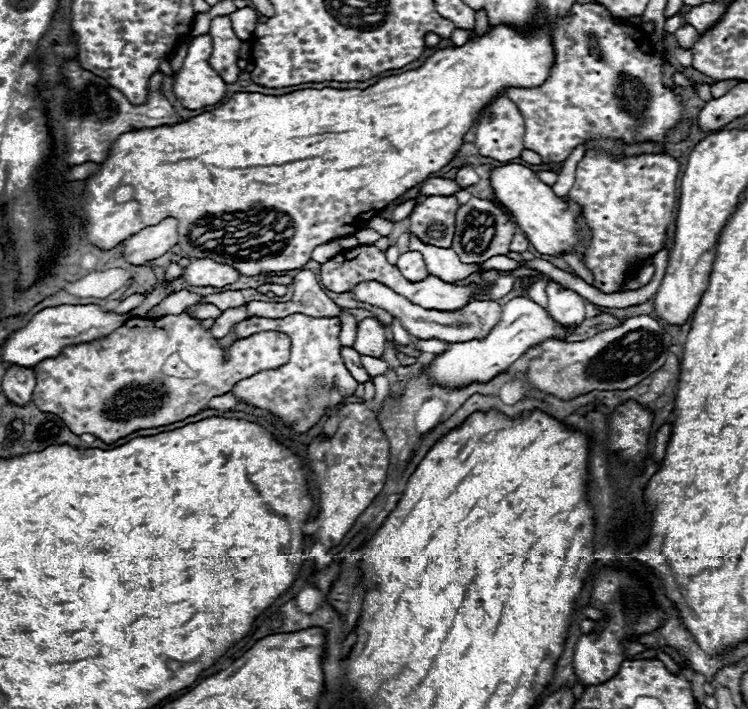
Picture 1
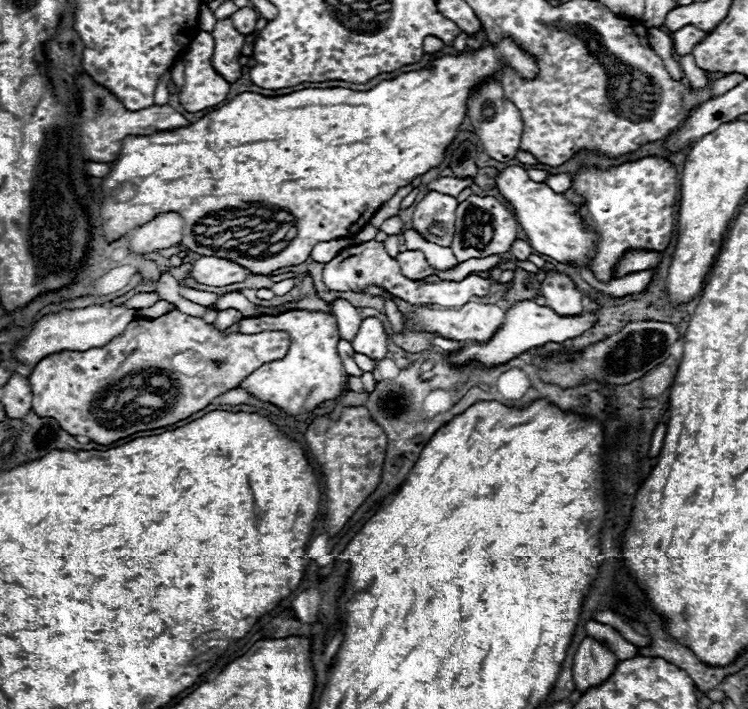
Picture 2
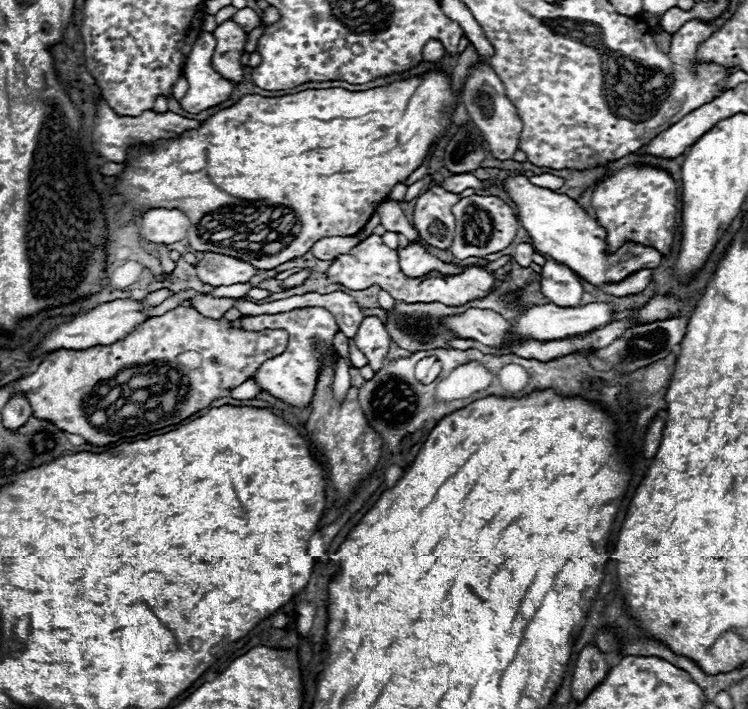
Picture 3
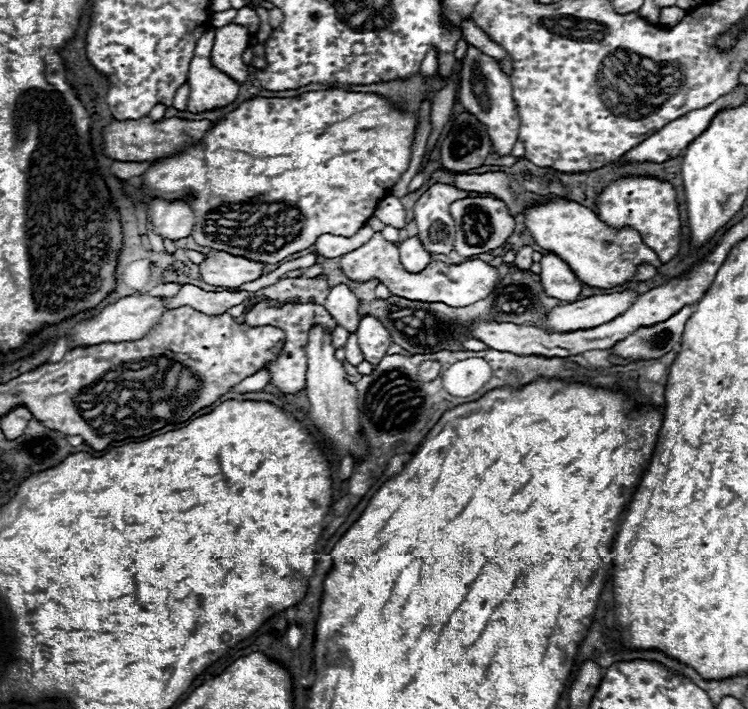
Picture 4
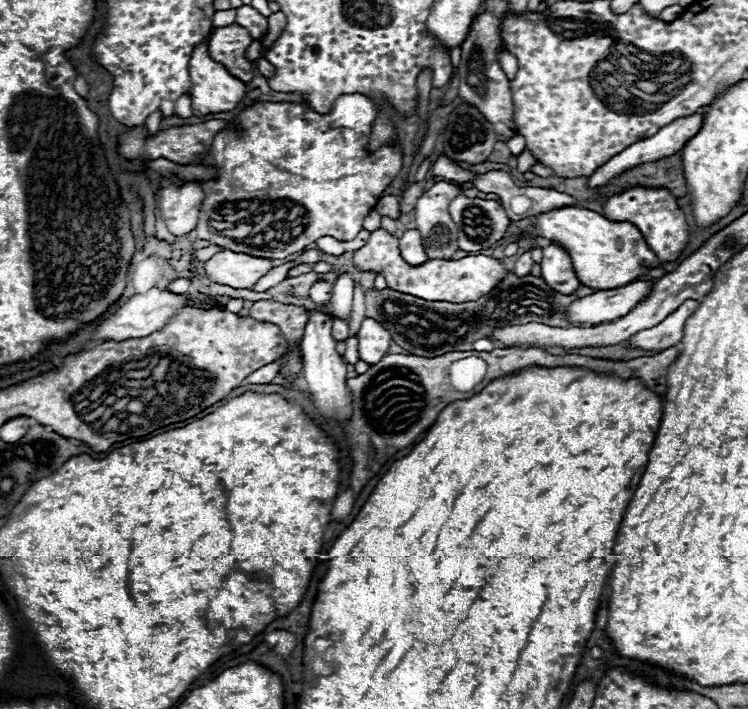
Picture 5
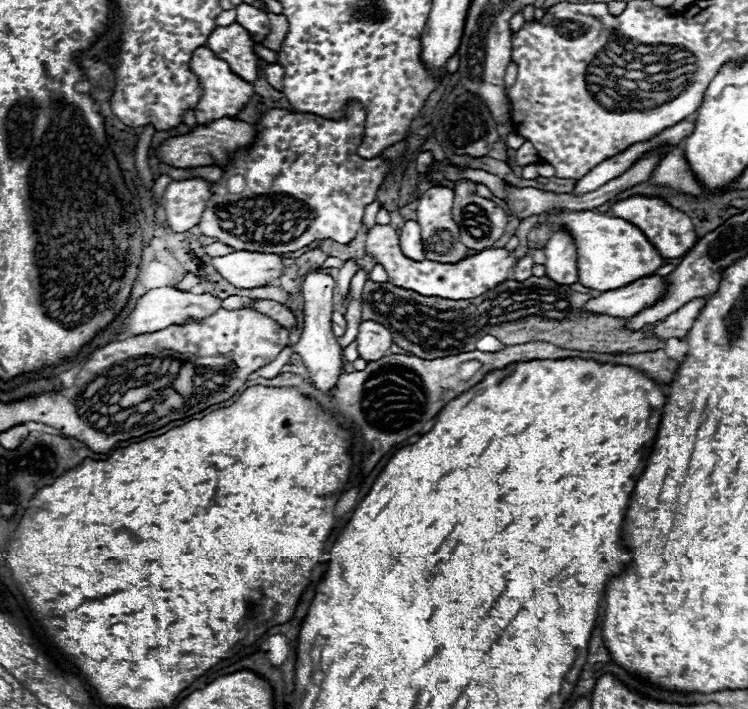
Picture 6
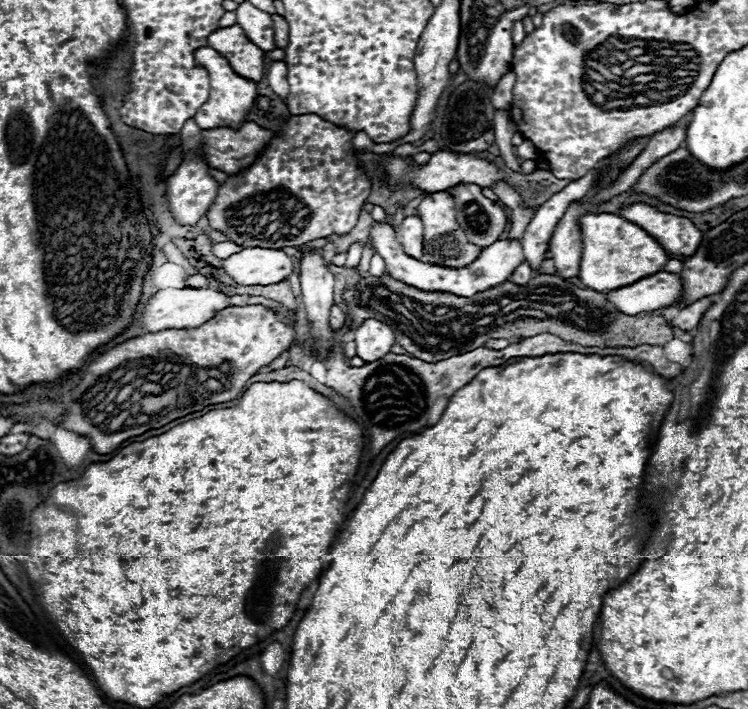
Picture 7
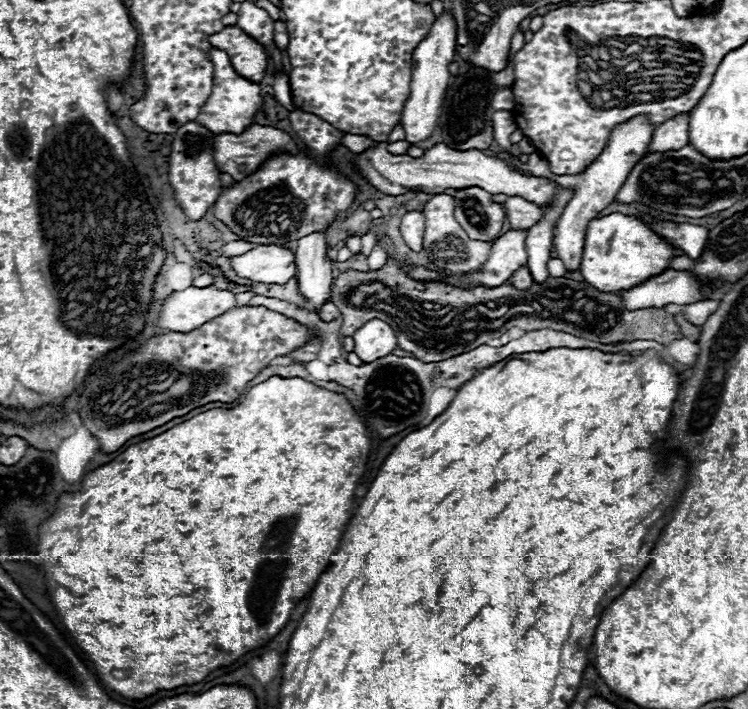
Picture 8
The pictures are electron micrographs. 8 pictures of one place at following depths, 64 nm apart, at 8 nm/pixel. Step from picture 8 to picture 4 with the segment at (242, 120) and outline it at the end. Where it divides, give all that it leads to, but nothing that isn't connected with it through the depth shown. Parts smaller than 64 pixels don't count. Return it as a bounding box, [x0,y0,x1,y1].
[188,30,240,114]

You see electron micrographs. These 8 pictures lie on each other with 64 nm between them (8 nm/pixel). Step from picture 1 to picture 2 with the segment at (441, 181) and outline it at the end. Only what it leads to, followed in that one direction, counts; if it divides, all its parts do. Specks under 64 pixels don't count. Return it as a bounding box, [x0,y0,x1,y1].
[426,178,472,196]

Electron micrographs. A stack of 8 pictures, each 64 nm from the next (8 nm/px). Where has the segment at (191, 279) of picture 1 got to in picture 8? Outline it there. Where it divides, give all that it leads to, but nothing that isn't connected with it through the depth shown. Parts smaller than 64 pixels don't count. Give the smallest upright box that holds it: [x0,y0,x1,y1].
[232,246,296,284]

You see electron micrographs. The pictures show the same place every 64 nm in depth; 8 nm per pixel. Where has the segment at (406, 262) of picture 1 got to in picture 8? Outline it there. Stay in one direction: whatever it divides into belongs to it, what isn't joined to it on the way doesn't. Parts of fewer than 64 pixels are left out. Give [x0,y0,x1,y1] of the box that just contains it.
[400,212,424,252]

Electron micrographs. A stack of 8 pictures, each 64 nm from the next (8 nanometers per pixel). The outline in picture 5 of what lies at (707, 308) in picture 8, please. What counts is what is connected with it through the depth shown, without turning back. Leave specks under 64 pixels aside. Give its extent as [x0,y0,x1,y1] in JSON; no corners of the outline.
[628,300,700,354]

